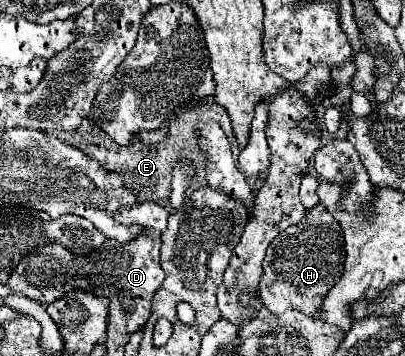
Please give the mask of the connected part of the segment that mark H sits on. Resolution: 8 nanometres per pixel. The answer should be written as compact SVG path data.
M319 203L315 209L307 211L299 223L281 231L267 247L259 289L263 305L275 315L289 309L297 309L305 315L317 315L323 295L327 295L341 277L343 261L343 229Z

